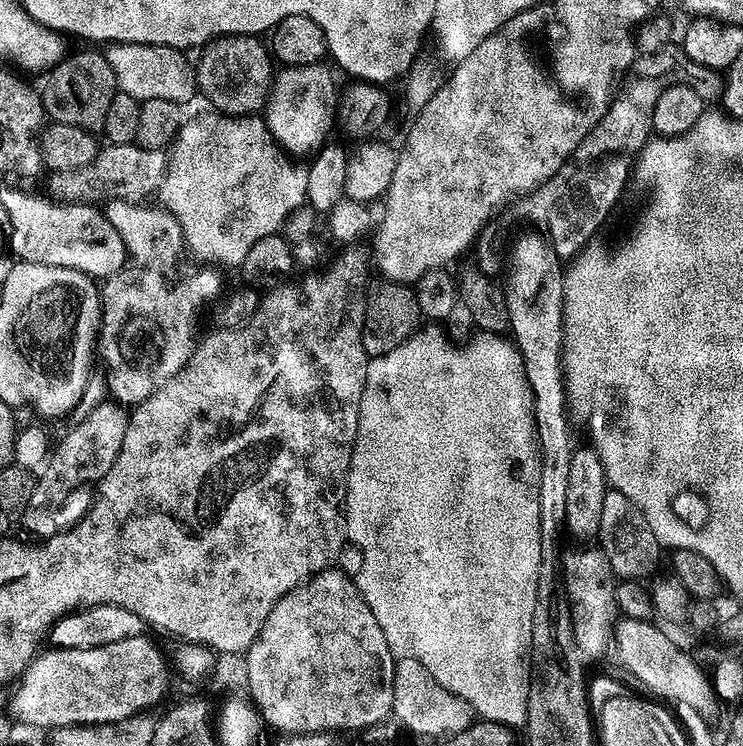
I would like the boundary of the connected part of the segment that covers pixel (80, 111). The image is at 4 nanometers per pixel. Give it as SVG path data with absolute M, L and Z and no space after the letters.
M103 51L65 55L63 60L43 73L39 80L40 101L49 121L66 126L78 126L84 132L103 133L110 98L114 98L117 92L114 71L110 68Z

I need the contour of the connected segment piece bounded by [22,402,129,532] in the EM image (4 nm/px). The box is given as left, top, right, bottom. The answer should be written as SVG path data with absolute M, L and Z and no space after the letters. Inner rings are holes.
M105 402L94 406L86 418L75 421L72 429L60 440L60 445L51 449L48 459L39 469L36 476L34 494L30 494L28 511L22 517L22 523L30 531L36 532L40 528L40 520L34 512L40 512L45 508L48 512L56 512L72 496L75 488L83 484L91 485L99 482L114 466L114 458L118 458L118 450L122 446L122 438L126 438L126 426L129 413L119 403ZM124 411L124 412L123 412ZM92 480L92 481L91 481Z

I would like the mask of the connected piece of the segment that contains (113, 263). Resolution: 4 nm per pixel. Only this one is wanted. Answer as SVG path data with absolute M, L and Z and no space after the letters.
M8 188L4 192L4 212L8 215L8 224L12 227L12 252L23 263L26 264L41 264L42 266L62 266L63 268L69 268L70 270L78 270L82 274L93 278L112 278L117 275L123 269L127 259L128 251L122 240L122 234L118 232L108 221L107 216L95 203L92 202L59 202L60 204L54 204L50 200L42 200L38 196L30 196L24 192L18 192L14 188Z

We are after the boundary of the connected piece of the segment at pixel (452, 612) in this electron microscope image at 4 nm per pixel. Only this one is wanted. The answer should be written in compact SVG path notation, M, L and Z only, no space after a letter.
M428 322L417 327L402 346L394 346L390 354L371 357L366 370L366 386L362 390L362 402L358 414L358 434L354 442L354 450L348 467L348 477L344 483L344 530L347 539L362 550L362 570L354 577L356 588L362 594L366 606L370 606L370 614L374 614L375 621L382 628L382 634L386 640L386 646L392 652L396 660L412 658L420 662L425 670L432 676L433 681L440 684L450 694L464 699L481 720L493 720L499 724L509 726L527 725L528 722L528 687L532 681L532 623L534 622L534 598L536 597L536 583L538 582L538 570L542 562L542 538L540 537L540 511L538 510L538 490L540 489L540 445L536 439L536 414L532 406L532 391L528 385L528 379L524 373L524 360L520 357L520 349L507 335L494 332L477 331L473 340L465 344L455 344L441 325L436 322Z

